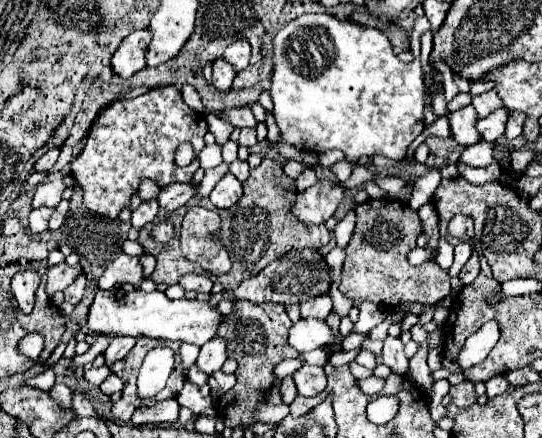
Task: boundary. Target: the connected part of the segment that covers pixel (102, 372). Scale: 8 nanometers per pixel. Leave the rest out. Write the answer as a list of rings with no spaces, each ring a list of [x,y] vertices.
[[[102,366],[102,368],[90,368],[90,370],[84,370],[84,378],[92,384],[100,384],[104,378],[108,378],[112,372],[108,370],[108,366]]]

